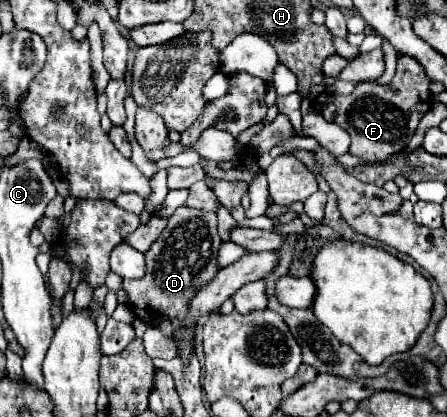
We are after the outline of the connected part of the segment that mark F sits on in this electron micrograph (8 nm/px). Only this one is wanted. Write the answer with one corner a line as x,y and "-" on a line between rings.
399,55
395,79
389,85
379,85
375,81
357,83
353,93
341,97
321,95
317,99
317,109
325,121
333,121
347,129
351,135
349,153
365,161
383,161
391,153
405,149
415,135
421,117
431,109
429,77
413,57

